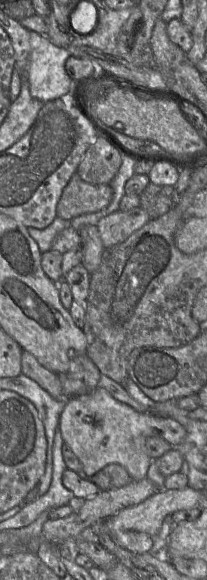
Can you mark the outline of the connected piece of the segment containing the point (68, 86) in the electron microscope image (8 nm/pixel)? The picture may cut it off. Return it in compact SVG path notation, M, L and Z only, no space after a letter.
M29 32L31 53L28 81L31 96L43 103L68 98L78 86L65 69L70 51L54 45L46 35Z

